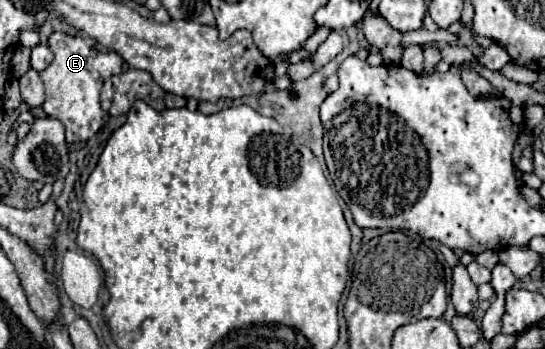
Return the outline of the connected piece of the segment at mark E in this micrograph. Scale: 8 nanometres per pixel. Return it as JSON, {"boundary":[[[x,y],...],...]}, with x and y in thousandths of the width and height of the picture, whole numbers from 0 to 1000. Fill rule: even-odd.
{"boundary":[[[99,92],[88,109],[88,132],[99,149],[99,178],[73,206],[73,223],[84,252],[84,287],[77,315],[84,332],[103,338],[121,367],[125,407],[165,401],[198,344],[198,327],[183,304],[183,252],[187,232],[224,209],[226,169],[211,149],[187,152],[169,138],[169,115],[158,103],[128,103]]]}

